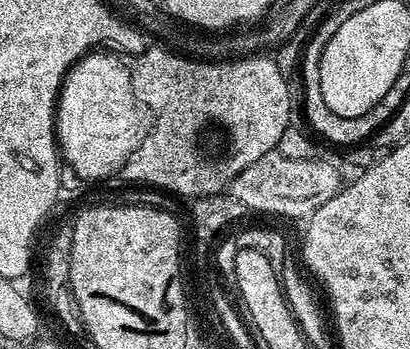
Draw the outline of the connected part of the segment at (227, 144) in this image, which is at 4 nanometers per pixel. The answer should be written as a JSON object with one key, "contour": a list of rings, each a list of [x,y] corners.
{"contour":[[[148,47],[143,53],[143,61],[135,65],[135,89],[139,89],[139,97],[143,97],[143,101],[151,101],[151,109],[155,109],[155,117],[159,117],[159,129],[155,129],[155,137],[151,137],[151,141],[147,141],[147,145],[143,145],[143,149],[139,149],[135,157],[131,157],[131,165],[127,165],[127,183],[144,181],[147,185],[156,185],[159,189],[180,193],[183,197],[189,197],[188,199],[222,194],[230,186],[231,180],[241,175],[245,167],[249,167],[249,163],[257,163],[257,159],[261,159],[265,154],[278,150],[281,135],[285,135],[285,131],[292,124],[291,93],[287,90],[287,81],[283,78],[278,63],[271,57],[265,57],[269,55],[237,56],[235,60],[211,61],[192,59],[179,51],[172,52],[167,49]]]}

